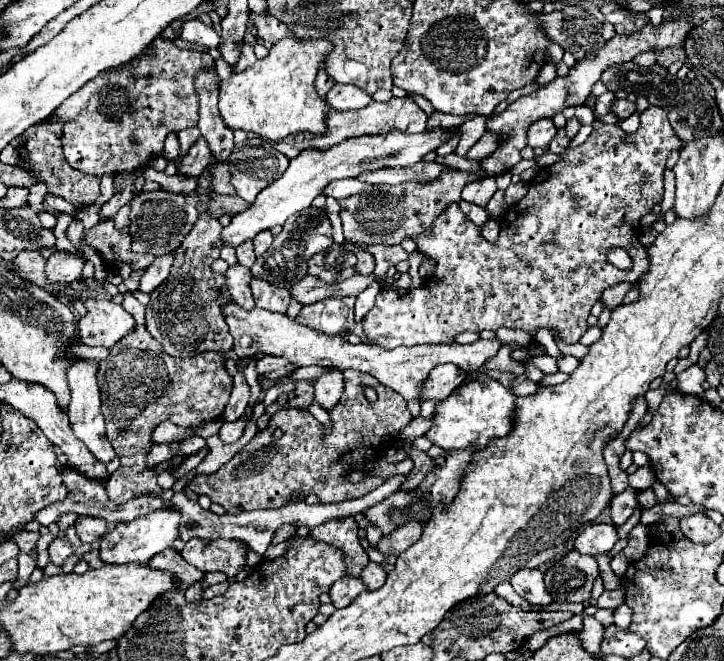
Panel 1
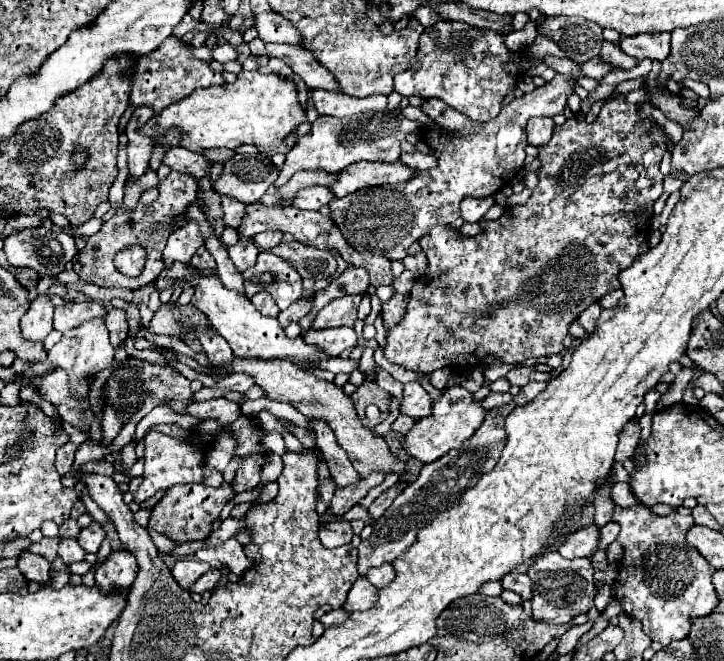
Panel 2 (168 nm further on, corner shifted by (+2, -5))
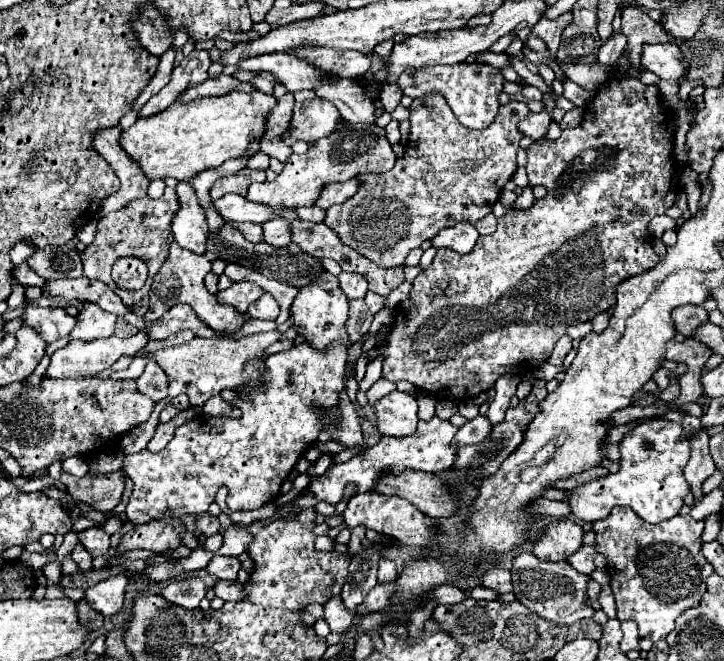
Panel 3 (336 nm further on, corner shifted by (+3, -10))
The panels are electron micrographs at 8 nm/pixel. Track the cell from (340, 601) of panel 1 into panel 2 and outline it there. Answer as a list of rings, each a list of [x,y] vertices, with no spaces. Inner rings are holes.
[[[358,578],[352,586],[352,590],[348,592],[348,598],[344,602],[344,610],[354,612],[354,610],[368,610],[376,604],[376,596],[378,590],[376,586],[372,586],[366,578]]]

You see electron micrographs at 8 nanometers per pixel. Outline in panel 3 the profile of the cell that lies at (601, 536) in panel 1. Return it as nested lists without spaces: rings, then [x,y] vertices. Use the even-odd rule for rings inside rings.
[[[571,519],[547,525],[547,533],[535,543],[533,553],[543,561],[565,561],[583,547],[583,533],[583,527]]]

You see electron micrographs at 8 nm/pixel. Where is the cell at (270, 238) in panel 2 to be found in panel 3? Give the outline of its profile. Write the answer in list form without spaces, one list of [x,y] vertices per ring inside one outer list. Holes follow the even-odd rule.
[[[273,219],[263,223],[263,241],[275,247],[287,247],[291,243],[289,223],[283,219]]]

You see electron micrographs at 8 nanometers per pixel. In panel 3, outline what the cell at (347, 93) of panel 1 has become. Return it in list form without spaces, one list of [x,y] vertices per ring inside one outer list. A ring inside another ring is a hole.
[[[295,91],[295,111],[283,139],[287,145],[293,145],[299,139],[315,143],[315,139],[331,135],[339,121],[341,115],[335,111],[333,103],[327,103],[321,97],[311,99],[311,91]]]

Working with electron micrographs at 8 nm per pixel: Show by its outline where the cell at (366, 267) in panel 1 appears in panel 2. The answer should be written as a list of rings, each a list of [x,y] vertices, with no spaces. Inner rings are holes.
[[[348,266],[346,272],[338,280],[334,280],[328,288],[316,292],[313,309],[298,324],[303,332],[307,331],[311,328],[312,322],[320,311],[320,308],[324,308],[330,300],[346,296],[346,294],[364,294],[366,290],[368,290],[368,272],[364,268]]]

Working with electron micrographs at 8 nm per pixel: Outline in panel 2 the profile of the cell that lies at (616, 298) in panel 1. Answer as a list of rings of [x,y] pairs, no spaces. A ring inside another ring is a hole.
[[[594,302],[592,306],[588,306],[582,314],[580,314],[580,318],[578,318],[578,322],[580,322],[580,326],[590,334],[592,332],[592,328],[596,326],[596,320],[598,320],[598,316],[602,314],[602,306],[598,304],[598,302]]]

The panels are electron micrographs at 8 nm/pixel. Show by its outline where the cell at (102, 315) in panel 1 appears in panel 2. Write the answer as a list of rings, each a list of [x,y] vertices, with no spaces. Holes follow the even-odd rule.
[[[90,300],[90,302],[74,302],[68,306],[56,306],[56,314],[54,314],[54,330],[58,332],[66,332],[72,330],[76,326],[80,326],[86,320],[92,318],[106,318],[106,310],[102,308],[102,304]]]

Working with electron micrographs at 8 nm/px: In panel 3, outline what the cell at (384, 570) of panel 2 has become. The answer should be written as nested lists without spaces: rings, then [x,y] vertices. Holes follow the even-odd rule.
[[[381,559],[379,561],[379,583],[393,583],[397,575],[397,567],[391,559]]]

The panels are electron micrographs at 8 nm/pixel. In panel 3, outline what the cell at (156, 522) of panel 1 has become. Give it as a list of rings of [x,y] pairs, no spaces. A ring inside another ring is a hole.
[[[119,573],[119,575],[113,575],[113,577],[105,579],[105,581],[99,581],[93,587],[89,587],[85,591],[85,599],[99,613],[113,615],[123,607],[125,587],[127,587],[127,575]]]

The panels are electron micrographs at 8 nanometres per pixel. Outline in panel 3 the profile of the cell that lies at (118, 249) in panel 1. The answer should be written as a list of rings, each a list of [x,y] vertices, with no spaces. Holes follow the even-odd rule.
[[[165,187],[165,193],[159,197],[159,199],[151,199],[151,197],[143,197],[143,199],[137,199],[133,203],[129,203],[127,207],[123,207],[121,211],[115,211],[111,215],[105,215],[99,219],[97,223],[97,235],[95,235],[95,241],[91,245],[85,247],[85,251],[81,253],[81,261],[83,261],[83,277],[87,279],[99,279],[103,281],[105,285],[109,285],[121,299],[127,307],[133,307],[137,305],[147,293],[149,293],[149,287],[151,287],[151,281],[155,277],[155,273],[161,269],[163,261],[167,259],[169,255],[169,245],[173,241],[173,233],[171,233],[171,221],[175,217],[175,213],[179,211],[179,199],[177,199],[177,193],[175,189],[171,187]],[[123,255],[135,255],[135,257],[141,257],[147,261],[149,265],[149,279],[145,283],[143,289],[135,291],[135,293],[123,293],[117,283],[111,279],[111,265],[117,257],[123,257]]]

